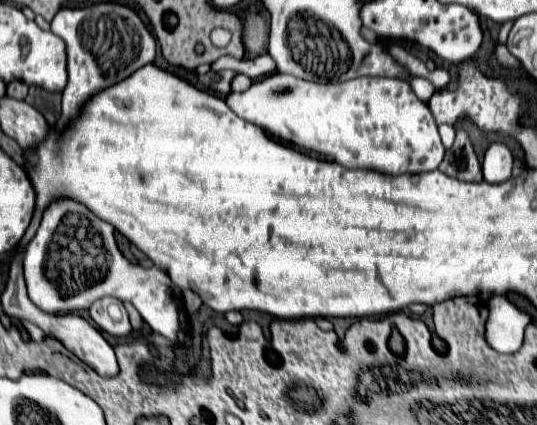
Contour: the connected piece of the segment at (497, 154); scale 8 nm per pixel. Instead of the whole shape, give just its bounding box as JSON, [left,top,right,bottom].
[482,144,514,184]

